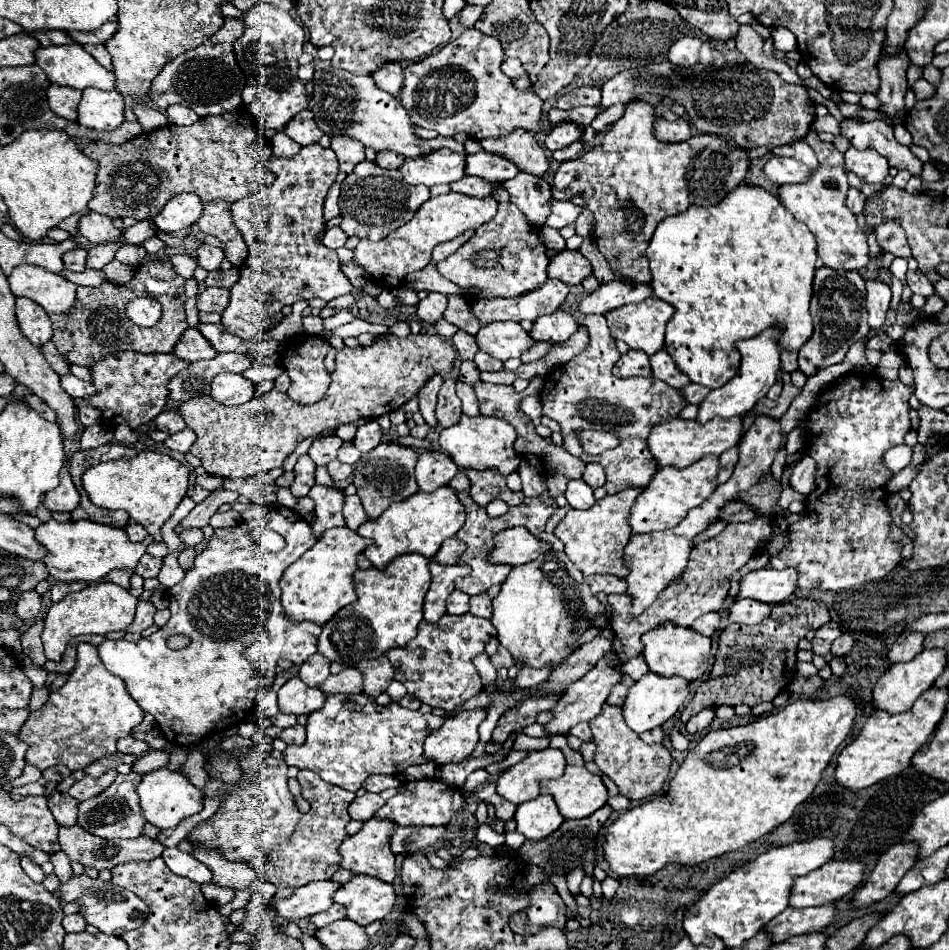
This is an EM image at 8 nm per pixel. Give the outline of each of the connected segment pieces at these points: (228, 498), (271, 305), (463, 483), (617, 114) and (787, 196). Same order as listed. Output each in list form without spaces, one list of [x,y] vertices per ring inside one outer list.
[[[214,490],[202,504],[196,504],[196,508],[174,528],[176,534],[182,534],[188,528],[204,528],[208,526],[212,514],[224,504],[224,502],[236,502],[240,494],[238,492],[230,492],[230,490]]]
[[[320,144],[304,146],[292,158],[272,158],[272,174],[276,180],[268,188],[258,190],[230,206],[232,220],[248,244],[248,256],[240,268],[240,280],[230,288],[232,296],[228,308],[222,312],[222,324],[230,334],[254,344],[266,340],[266,334],[278,324],[274,318],[280,314],[282,306],[294,304],[296,300],[312,300],[316,296],[332,300],[352,292],[350,280],[338,266],[338,254],[316,242],[316,236],[324,226],[324,198],[338,174],[336,154],[330,148],[322,148]]]
[[[458,470],[456,472],[456,476],[450,480],[450,484],[448,484],[450,488],[454,488],[456,492],[462,492],[462,490],[468,490],[470,488],[470,480],[468,480],[468,476],[466,476],[466,470]]]
[[[622,104],[612,106],[612,108],[606,108],[606,112],[598,116],[598,122],[606,122],[606,128],[608,128],[610,124],[614,124],[614,122],[618,122],[618,120],[622,118],[624,108],[626,108],[626,106],[622,106]]]
[[[822,164],[814,170],[812,178],[804,184],[784,184],[780,186],[780,200],[786,210],[798,220],[808,226],[808,230],[816,236],[818,242],[818,256],[824,266],[834,270],[856,270],[868,266],[870,262],[870,248],[864,230],[858,226],[854,214],[846,208],[846,192],[848,192],[848,178],[842,166],[828,166]]]

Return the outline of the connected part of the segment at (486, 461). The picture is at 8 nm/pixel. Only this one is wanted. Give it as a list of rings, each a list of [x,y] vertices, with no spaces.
[[[462,416],[460,424],[454,424],[452,428],[446,428],[440,432],[440,448],[456,462],[458,468],[474,468],[474,470],[496,470],[502,476],[508,476],[516,472],[520,464],[520,456],[514,450],[516,432],[514,428],[500,420],[490,416]]]

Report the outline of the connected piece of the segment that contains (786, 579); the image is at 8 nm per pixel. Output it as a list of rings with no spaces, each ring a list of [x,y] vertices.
[[[792,568],[752,570],[742,576],[736,600],[752,598],[764,604],[780,604],[792,596],[794,588],[796,572],[792,572]]]

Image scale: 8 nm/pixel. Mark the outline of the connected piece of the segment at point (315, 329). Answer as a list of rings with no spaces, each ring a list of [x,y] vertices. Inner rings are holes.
[[[309,315],[303,317],[302,324],[306,328],[307,334],[319,335],[324,330],[322,318],[319,316]]]

